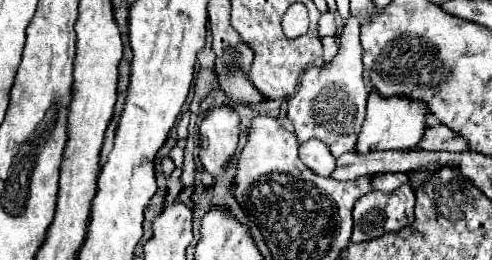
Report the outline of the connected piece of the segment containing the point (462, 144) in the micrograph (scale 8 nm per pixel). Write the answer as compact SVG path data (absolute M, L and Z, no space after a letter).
M434 124L434 126L426 128L426 136L412 149L466 152L466 150L470 150L470 146L454 130L446 128L444 124Z

